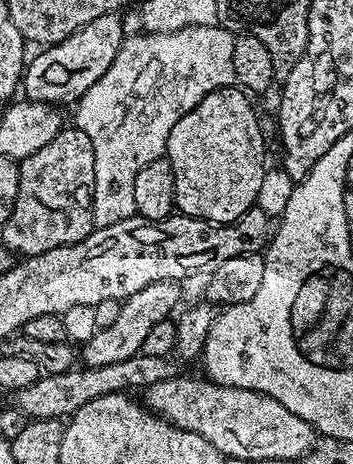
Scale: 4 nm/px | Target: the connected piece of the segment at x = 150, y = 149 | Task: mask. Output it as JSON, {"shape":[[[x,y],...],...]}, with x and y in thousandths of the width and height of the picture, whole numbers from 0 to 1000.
{"shape":[[[626,52],[581,54],[578,58],[521,58],[510,67],[487,67],[484,71],[391,67],[382,80],[368,80],[368,75],[348,78],[340,110],[329,110],[329,127],[317,127],[317,144],[306,144],[306,153],[295,153],[295,162],[283,162],[283,170],[272,170],[272,179],[261,179],[261,188],[249,188],[249,196],[238,196],[238,205],[221,211],[215,220],[221,237],[210,244],[207,267],[227,282],[238,282],[238,291],[249,291],[249,300],[261,300],[261,325],[272,325],[266,412],[255,444],[269,487],[286,489],[292,485],[314,485],[317,481],[340,481],[351,472],[382,466],[385,377],[397,377],[397,360],[431,351],[448,338],[467,332],[470,310],[482,297],[487,274],[499,274],[499,265],[524,244],[544,239],[592,200],[606,200],[615,192],[635,192],[666,181],[663,155],[657,153],[657,93],[663,82],[666,73]]]}

